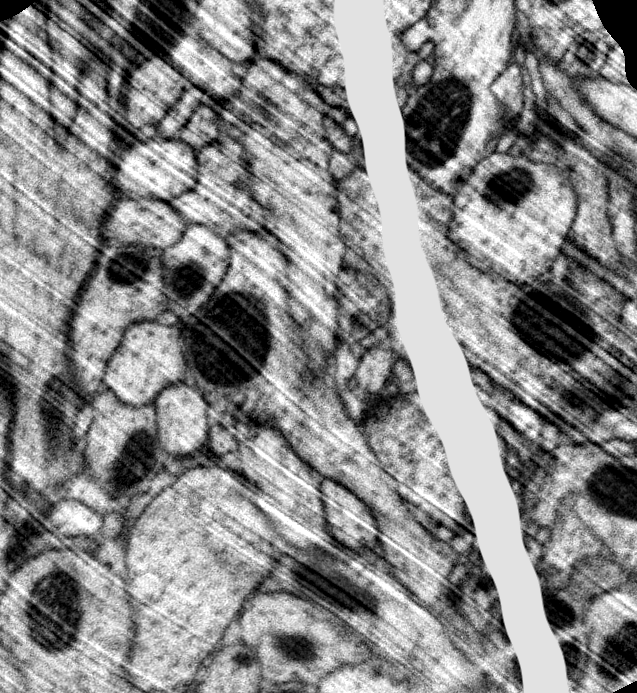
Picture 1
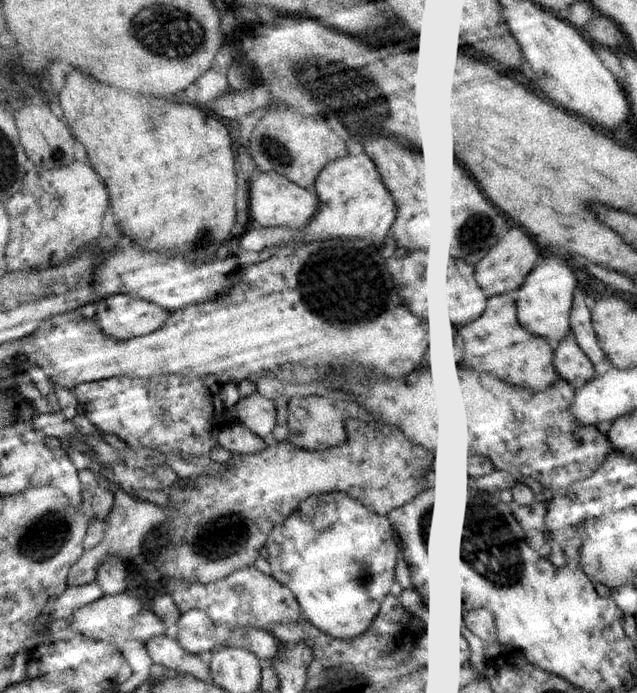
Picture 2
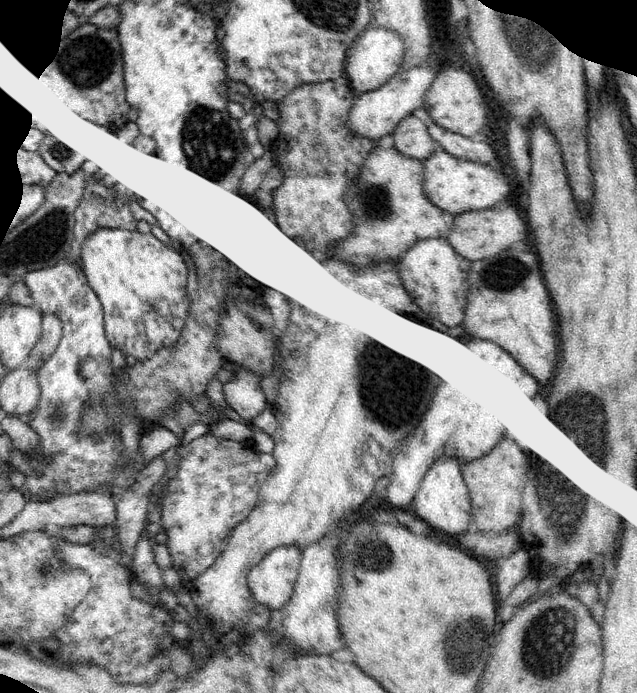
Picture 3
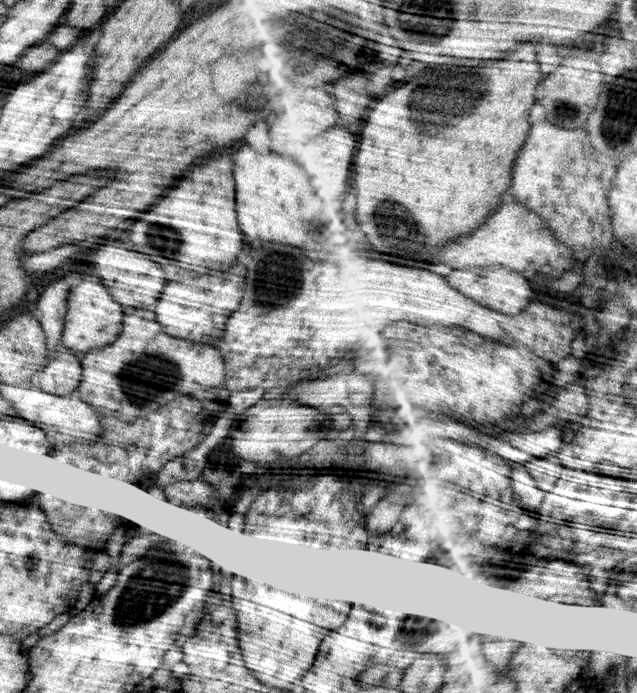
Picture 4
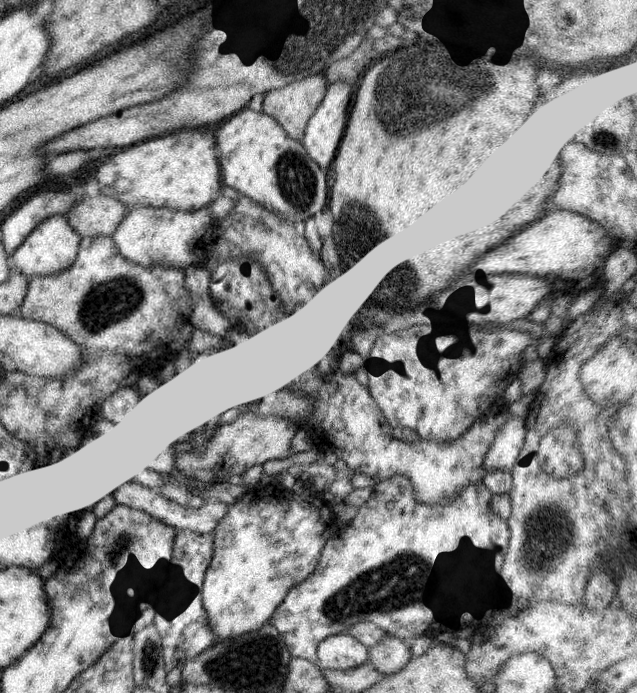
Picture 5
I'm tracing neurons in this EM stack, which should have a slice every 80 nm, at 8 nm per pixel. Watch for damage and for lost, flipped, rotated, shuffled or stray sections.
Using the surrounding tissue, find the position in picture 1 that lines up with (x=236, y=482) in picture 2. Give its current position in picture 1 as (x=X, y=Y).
(x=494, y=344)

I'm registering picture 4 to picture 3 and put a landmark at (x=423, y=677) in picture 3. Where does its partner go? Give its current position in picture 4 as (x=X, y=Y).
(x=478, y=123)

